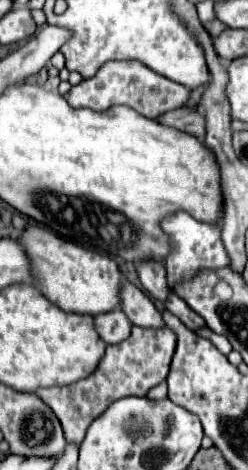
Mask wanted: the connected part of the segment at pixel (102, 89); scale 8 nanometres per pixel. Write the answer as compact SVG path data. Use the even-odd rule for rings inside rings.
M130 59L130 61L104 63L104 67L100 67L100 71L92 79L82 79L78 85L74 85L64 95L64 99L72 107L88 107L92 111L106 111L112 105L128 105L134 111L138 111L140 115L156 119L156 117L164 115L164 111L184 107L190 99L190 89L158 75L156 71L152 71L150 67L146 67L140 61ZM138 67L142 67L140 73L138 73Z

